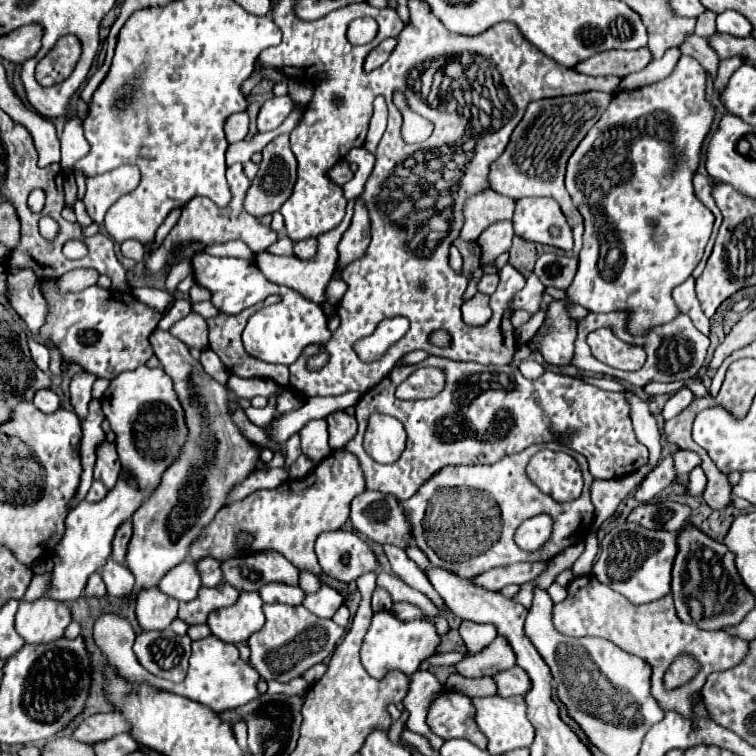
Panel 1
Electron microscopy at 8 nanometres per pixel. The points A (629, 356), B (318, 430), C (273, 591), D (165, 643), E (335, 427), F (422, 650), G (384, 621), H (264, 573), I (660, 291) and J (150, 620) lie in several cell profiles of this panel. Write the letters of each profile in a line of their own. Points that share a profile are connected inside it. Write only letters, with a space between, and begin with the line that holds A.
A
B
C
D
E
F G
H
I
J

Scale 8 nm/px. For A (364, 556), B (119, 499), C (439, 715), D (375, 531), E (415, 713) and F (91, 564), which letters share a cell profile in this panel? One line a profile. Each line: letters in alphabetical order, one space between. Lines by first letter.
A
B F
C
D
E

